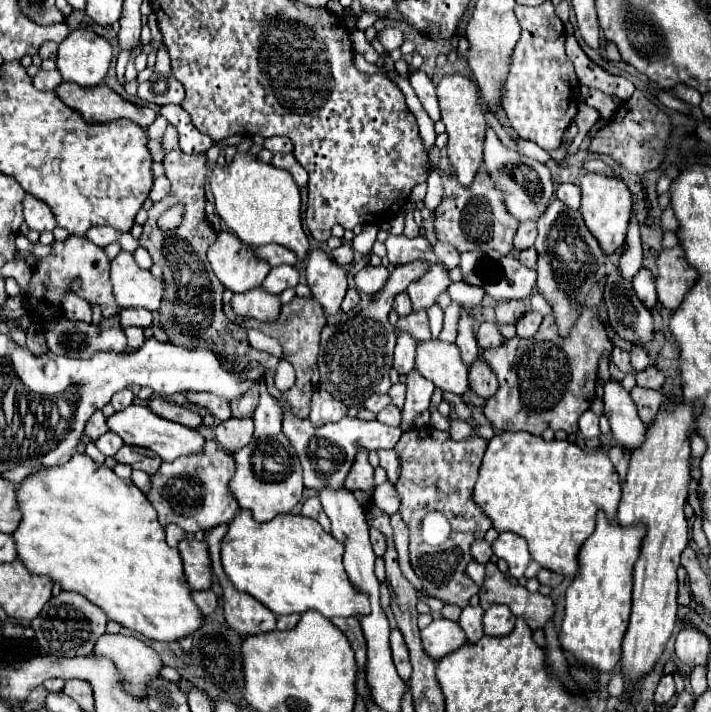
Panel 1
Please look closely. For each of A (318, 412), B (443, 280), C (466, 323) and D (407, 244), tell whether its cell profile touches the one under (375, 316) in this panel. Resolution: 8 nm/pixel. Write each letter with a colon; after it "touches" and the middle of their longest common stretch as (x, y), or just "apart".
A: touches (333, 398)
B: touches (417, 278)
C: apart
D: touches (413, 261)

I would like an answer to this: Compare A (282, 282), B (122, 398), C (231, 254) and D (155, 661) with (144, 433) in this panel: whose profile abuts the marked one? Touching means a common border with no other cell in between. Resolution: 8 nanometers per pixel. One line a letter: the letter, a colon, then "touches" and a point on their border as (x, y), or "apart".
A: apart
B: touches (126, 407)
C: apart
D: apart

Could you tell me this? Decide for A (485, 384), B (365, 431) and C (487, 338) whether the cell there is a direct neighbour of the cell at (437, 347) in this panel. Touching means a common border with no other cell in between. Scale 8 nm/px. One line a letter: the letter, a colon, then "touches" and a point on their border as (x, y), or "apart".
A: touches (468, 378)
B: apart
C: apart

